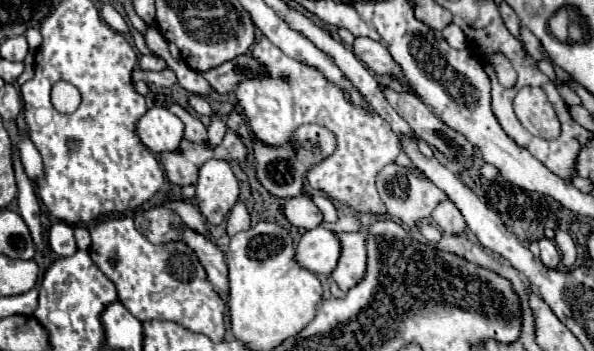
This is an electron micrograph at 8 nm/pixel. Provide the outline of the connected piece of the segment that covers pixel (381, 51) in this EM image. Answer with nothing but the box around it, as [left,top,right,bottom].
[353,37,407,83]

